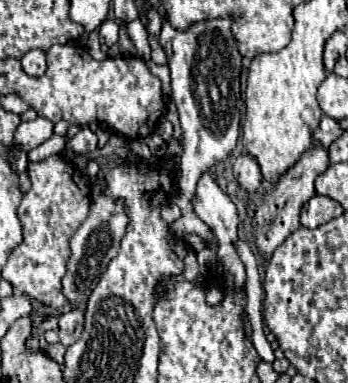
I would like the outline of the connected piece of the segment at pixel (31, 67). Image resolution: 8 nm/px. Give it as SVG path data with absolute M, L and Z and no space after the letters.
M31 50L21 58L21 68L25 70L25 74L29 76L43 76L45 74L45 52L43 50Z

